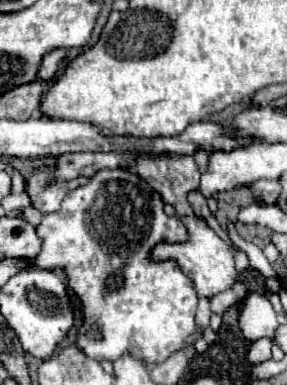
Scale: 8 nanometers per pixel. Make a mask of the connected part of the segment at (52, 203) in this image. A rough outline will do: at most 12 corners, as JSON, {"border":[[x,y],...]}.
{"border":[[38,167],[26,179],[26,193],[40,213],[60,209],[64,195],[88,177],[56,181],[54,167]]}

